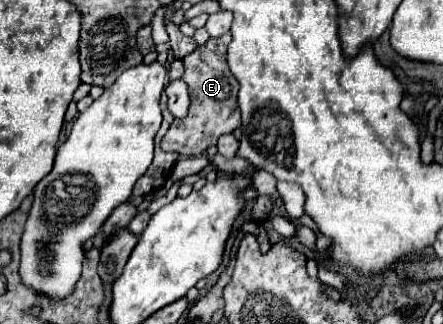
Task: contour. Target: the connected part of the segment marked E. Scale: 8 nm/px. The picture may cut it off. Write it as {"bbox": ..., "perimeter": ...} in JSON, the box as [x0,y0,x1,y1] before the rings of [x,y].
{"bbox":[161,34,241,156],"perimeter":[[[231,34],[209,38],[205,46],[195,48],[191,54],[183,58],[185,64],[183,80],[189,86],[191,106],[189,106],[189,114],[181,118],[181,122],[173,120],[169,132],[161,140],[161,150],[177,152],[181,156],[201,156],[209,146],[217,144],[219,136],[231,134],[241,126],[241,114],[237,106],[239,84],[229,72],[225,60],[229,42],[231,42]]]}

